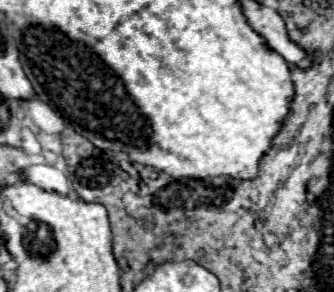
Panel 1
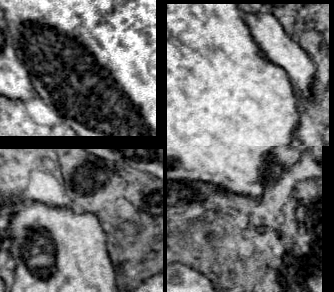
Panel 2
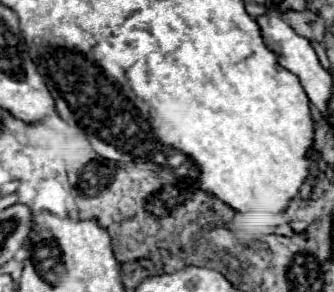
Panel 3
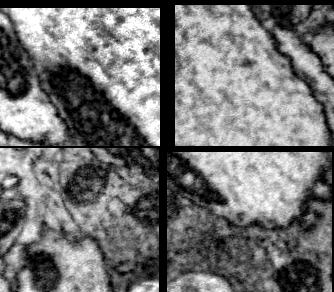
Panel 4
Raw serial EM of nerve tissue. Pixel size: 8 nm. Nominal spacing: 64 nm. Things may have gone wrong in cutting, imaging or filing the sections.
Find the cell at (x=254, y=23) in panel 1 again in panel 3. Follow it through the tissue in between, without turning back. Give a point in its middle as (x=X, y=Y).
(x=298, y=55)

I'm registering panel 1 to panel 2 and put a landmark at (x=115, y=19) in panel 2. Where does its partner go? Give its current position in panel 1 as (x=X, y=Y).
(x=126, y=30)

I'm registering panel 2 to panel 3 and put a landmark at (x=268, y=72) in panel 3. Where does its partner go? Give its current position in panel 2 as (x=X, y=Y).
(x=263, y=76)

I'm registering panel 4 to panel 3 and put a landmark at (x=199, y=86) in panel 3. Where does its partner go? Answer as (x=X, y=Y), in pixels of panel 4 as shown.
(x=206, y=90)

